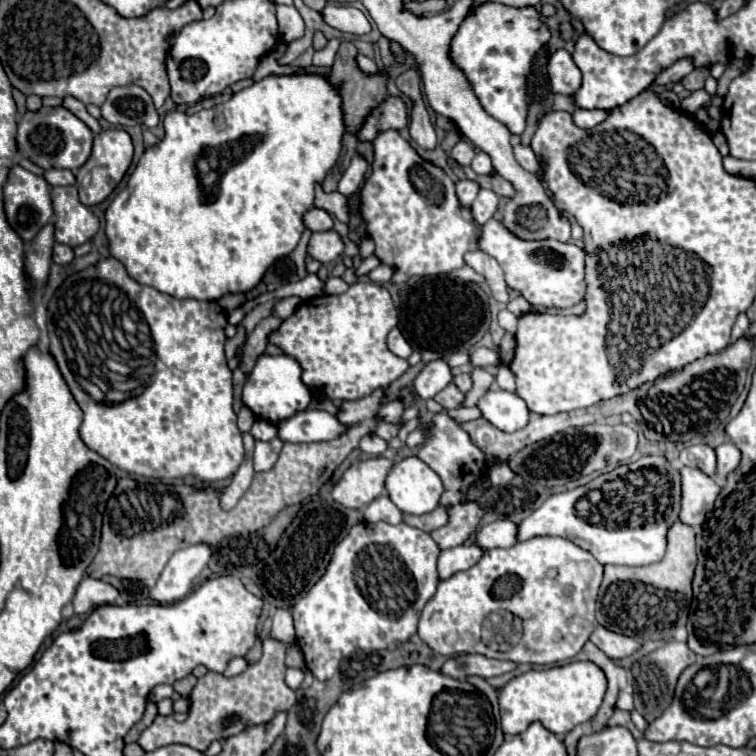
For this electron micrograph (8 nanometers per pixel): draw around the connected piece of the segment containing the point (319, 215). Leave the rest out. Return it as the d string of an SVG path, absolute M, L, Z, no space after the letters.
M309 208L303 216L303 224L311 232L325 232L333 228L333 220L323 208Z

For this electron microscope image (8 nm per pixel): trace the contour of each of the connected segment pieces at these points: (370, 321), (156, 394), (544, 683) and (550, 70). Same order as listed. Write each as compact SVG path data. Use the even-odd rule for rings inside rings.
M355 282L343 294L325 294L303 302L297 312L269 336L269 342L281 346L285 354L295 356L301 362L303 382L309 388L323 388L329 398L337 400L359 400L369 396L377 388L387 388L409 368L407 360L391 354L385 344L385 338L393 326L397 326L397 310L391 302L389 292L375 282Z
M105 258L99 260L95 266L89 266L81 272L75 272L65 278L65 282L57 288L53 294L49 308L47 308L47 332L49 332L49 352L55 358L73 398L77 400L79 408L83 410L83 424L79 428L81 440L107 458L111 464L117 468L129 472L129 474L141 474L141 476L153 476L153 478L183 478L187 474L197 476L203 482L217 482L223 480L231 474L237 472L239 464L245 458L243 442L241 442L241 432L237 428L237 414L233 412L233 386L231 386L231 370L227 368L227 360L223 354L223 344L225 344L225 326L227 326L227 314L215 300L193 300L193 298L171 298L167 294L161 294L155 288L143 286L137 280L133 280L125 266L117 258ZM83 378L95 384L103 392L103 400L97 400L83 384ZM109 392L119 394L119 402L111 402L107 398Z
M569 662L547 670L529 670L509 680L499 690L501 726L509 736L525 732L531 722L541 722L559 738L573 730L577 724L589 722L601 708L607 692L607 676L593 662Z
M557 50L555 54L551 54L547 62L547 74L551 88L557 94L571 96L581 86L581 72L567 50Z

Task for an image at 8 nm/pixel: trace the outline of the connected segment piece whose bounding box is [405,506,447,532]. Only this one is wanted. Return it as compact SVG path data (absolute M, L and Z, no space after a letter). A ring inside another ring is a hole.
M435 508L433 512L429 514L423 514L423 516L405 516L405 522L409 526L415 526L419 530L425 530L425 532L431 532L443 524L447 524L447 512L445 508Z

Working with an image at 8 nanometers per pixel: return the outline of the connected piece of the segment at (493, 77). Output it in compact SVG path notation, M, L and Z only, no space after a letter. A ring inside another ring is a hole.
M489 2L471 10L451 40L451 58L465 72L481 106L513 134L525 130L525 76L549 36L549 28L535 8L511 8Z

